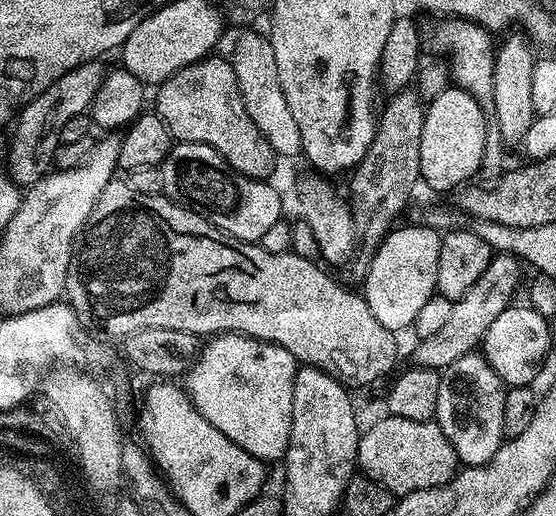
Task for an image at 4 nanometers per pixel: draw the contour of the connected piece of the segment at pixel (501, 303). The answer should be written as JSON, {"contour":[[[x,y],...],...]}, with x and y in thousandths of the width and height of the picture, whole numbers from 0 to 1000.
{"contour":[[[894,490],[874,527],[867,527],[863,541],[829,578],[815,583],[809,612],[797,636],[781,643],[781,651],[766,651],[746,665],[748,680],[743,682],[739,700],[750,709],[770,709],[777,717],[795,721],[809,705],[817,705],[824,690],[851,684],[869,665],[874,636],[888,628],[888,612],[899,610],[923,583],[921,568],[928,562],[928,514],[930,502],[919,492]]]}

